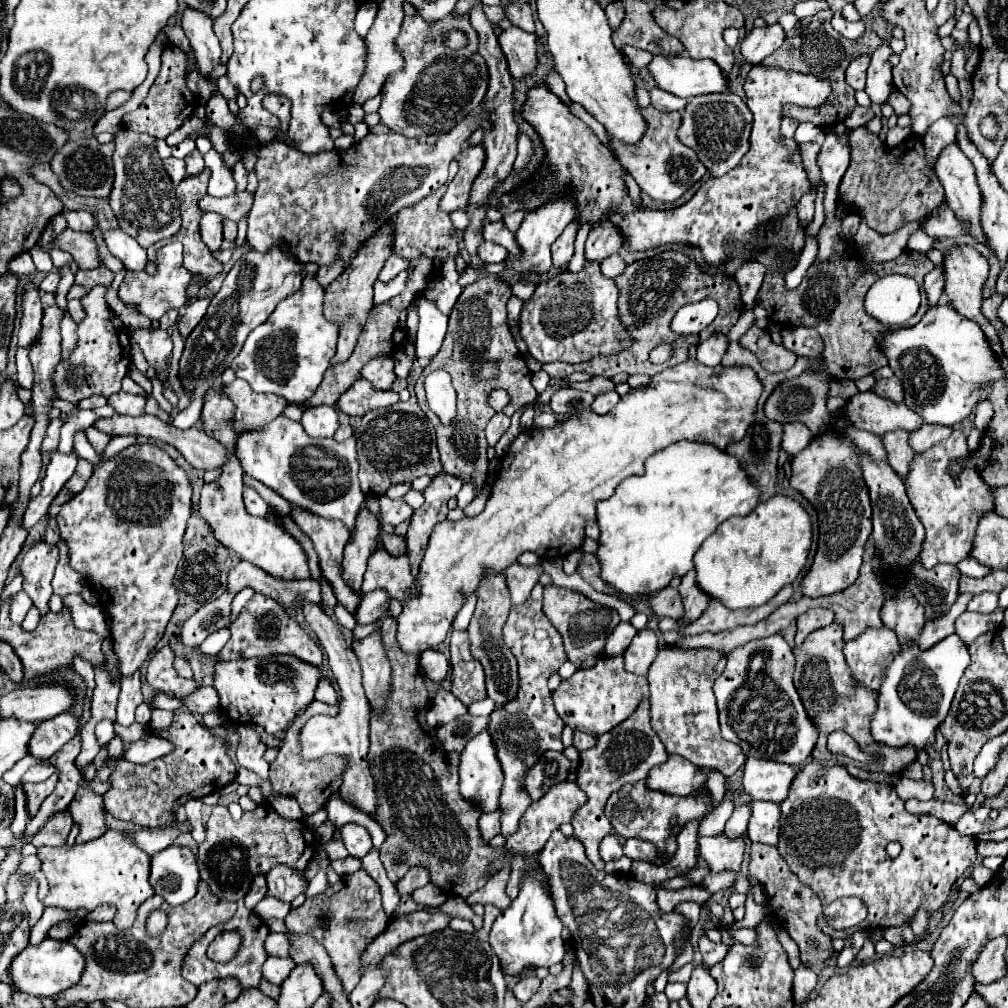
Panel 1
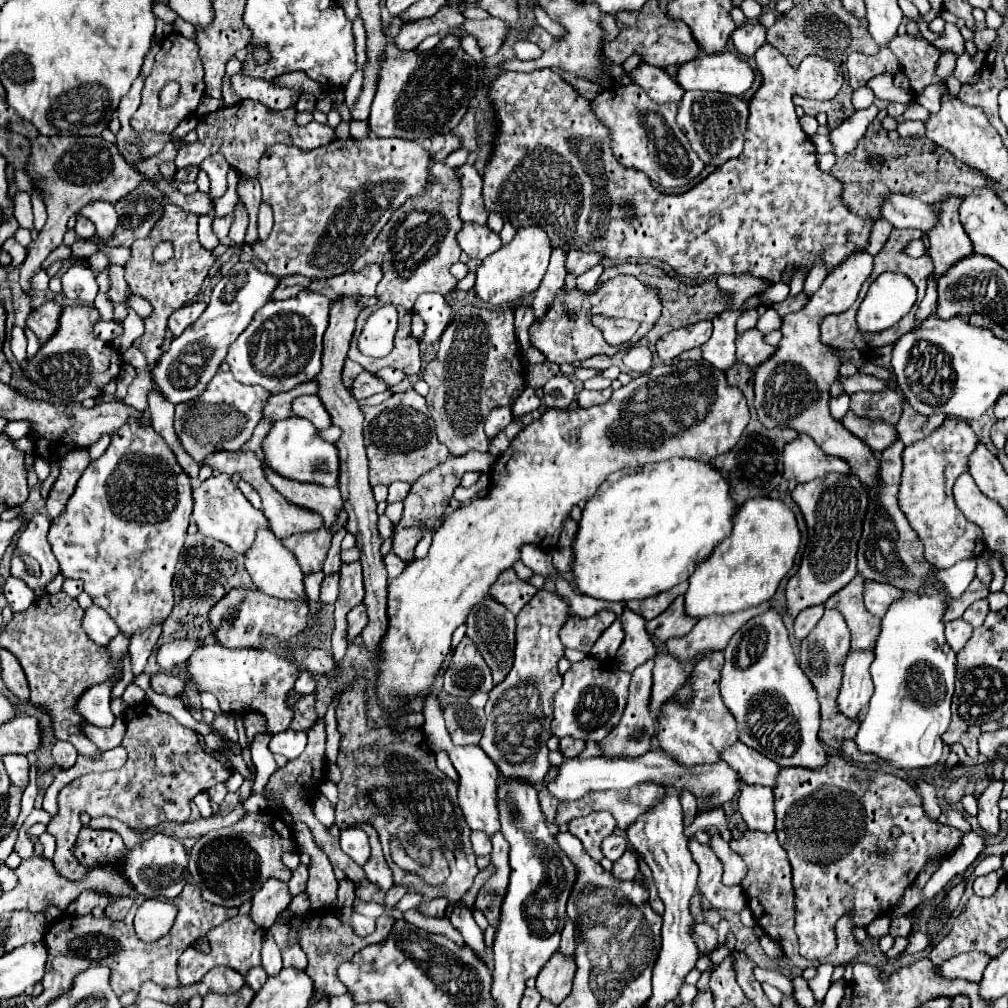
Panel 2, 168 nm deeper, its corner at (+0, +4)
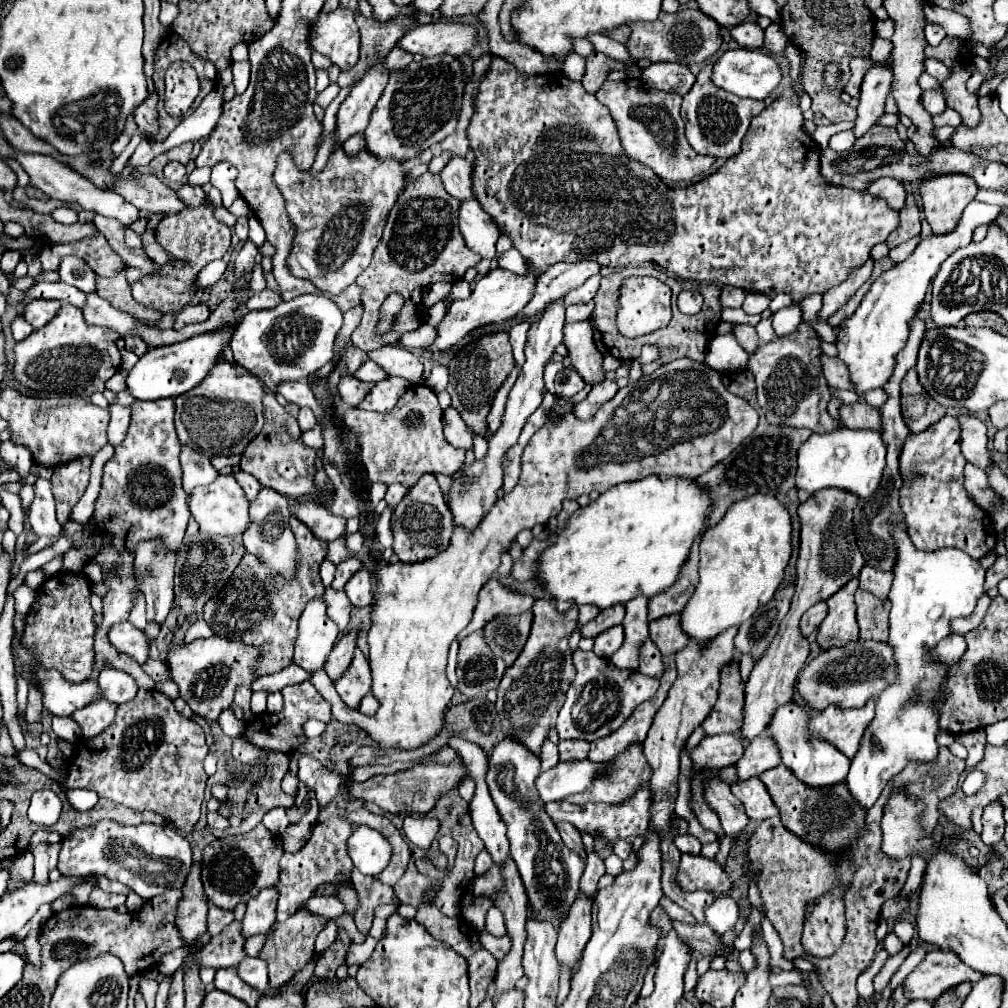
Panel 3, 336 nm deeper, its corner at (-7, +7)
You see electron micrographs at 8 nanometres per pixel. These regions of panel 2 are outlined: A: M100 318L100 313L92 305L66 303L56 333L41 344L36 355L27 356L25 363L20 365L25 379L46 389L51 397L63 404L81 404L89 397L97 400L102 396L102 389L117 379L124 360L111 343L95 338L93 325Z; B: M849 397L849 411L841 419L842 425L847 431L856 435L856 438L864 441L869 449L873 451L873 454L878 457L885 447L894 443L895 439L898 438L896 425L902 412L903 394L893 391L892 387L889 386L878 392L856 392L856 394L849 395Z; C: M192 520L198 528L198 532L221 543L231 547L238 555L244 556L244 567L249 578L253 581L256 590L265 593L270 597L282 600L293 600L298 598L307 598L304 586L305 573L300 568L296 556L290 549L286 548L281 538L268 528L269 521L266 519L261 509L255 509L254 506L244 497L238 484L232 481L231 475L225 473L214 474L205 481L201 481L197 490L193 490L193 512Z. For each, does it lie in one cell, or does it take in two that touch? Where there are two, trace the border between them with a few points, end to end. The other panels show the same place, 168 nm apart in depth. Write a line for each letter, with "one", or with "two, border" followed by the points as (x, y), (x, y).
A: one
B: two, border (849, 410), (860, 416), (879, 418), (895, 426)
C: two, border (267, 527), (259, 527), (255, 531), (251, 544), (243, 554)

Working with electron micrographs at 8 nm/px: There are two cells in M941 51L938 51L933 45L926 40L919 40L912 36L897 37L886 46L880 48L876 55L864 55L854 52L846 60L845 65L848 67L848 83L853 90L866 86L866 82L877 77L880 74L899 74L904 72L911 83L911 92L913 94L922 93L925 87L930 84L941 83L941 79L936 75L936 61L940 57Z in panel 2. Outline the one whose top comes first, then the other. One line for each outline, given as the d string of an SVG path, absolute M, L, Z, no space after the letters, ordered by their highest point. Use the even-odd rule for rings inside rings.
M912 36L897 37L889 44L889 49L898 57L903 72L910 79L913 94L922 93L930 84L941 83L936 75L936 61L941 51L928 41Z
M880 48L876 55L864 55L854 52L846 60L848 83L853 90L866 86L866 82L880 74L899 74L903 72L898 57L889 49Z

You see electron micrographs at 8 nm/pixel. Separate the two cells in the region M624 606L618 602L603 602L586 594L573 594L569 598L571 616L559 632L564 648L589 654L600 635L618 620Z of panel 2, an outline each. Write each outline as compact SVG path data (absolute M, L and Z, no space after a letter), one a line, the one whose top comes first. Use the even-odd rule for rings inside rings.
M575 593L569 598L571 616L576 618L591 618L604 609L610 609L616 616L622 614L625 604L618 602L603 602L586 594Z
M604 609L591 618L570 616L559 636L565 649L589 654L600 635L617 620L618 616L610 609Z

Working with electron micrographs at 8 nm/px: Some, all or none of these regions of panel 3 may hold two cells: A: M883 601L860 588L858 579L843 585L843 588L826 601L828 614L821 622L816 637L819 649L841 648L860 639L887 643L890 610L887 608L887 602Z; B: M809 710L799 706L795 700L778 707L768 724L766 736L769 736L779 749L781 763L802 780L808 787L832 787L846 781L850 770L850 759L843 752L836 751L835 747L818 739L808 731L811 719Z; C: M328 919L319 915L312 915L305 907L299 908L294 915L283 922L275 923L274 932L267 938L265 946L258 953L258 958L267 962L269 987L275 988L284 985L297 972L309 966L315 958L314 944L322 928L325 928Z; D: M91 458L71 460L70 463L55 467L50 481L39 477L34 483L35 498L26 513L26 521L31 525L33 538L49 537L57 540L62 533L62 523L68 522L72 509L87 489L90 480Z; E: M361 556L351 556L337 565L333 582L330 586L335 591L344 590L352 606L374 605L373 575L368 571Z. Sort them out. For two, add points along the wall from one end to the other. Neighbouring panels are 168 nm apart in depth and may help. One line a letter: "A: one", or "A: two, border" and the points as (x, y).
A: two, border (858, 586), (854, 591), (853, 598), (855, 603), (855, 619), (859, 628), (860, 638)
B: one
C: one
D: two, border (50, 481), (53, 501), (55, 503), (55, 517), (61, 523)
E: two, border (366, 565), (362, 566), (344, 584), (344, 589)

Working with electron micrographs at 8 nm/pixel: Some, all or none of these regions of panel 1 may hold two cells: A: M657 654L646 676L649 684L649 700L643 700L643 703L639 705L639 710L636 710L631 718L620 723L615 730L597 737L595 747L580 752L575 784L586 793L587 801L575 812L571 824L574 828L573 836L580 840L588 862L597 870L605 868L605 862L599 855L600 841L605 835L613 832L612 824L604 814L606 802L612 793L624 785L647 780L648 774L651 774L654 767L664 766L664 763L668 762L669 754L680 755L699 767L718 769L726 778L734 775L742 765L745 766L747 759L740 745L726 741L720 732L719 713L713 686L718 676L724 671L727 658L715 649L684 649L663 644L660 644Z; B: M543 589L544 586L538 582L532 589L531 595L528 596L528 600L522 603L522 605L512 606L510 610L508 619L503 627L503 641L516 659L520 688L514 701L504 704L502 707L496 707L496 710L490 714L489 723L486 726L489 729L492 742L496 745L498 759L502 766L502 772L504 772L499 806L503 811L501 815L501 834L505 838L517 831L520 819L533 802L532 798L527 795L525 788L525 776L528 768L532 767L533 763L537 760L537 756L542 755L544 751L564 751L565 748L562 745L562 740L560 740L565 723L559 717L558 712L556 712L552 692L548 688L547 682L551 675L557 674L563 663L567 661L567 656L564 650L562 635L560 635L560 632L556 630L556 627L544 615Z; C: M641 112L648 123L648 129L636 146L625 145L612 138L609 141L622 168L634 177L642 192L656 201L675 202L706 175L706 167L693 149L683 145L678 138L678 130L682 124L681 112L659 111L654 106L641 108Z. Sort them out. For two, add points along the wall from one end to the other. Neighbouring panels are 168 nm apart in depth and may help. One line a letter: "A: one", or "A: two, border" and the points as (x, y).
A: two, border (649, 700), (650, 724), (669, 753)
B: one
C: one

